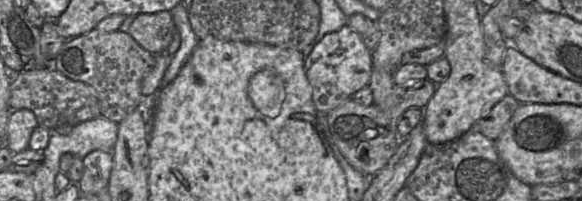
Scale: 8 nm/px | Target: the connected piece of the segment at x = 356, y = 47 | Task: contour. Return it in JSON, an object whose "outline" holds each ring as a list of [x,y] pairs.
{"outline":[[[345,25],[340,30],[326,34],[304,60],[305,74],[312,88],[312,100],[318,112],[327,114],[358,90],[370,83],[372,51],[364,44],[362,36]]]}

